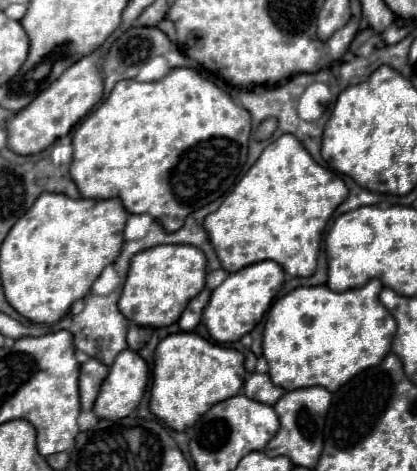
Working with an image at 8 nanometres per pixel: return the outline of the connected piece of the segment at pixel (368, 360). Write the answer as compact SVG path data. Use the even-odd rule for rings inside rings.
M375 278L375 280L369 280L361 288L353 288L345 292L333 292L325 284L323 286L299 286L293 292L279 298L271 306L267 320L265 320L265 328L263 328L263 356L269 364L271 380L279 384L283 390L309 388L311 384L319 384L327 388L329 392L337 392L355 374L375 364L381 364L381 360L391 348L391 340L397 330L393 316L381 306L377 298L381 288L383 284Z

